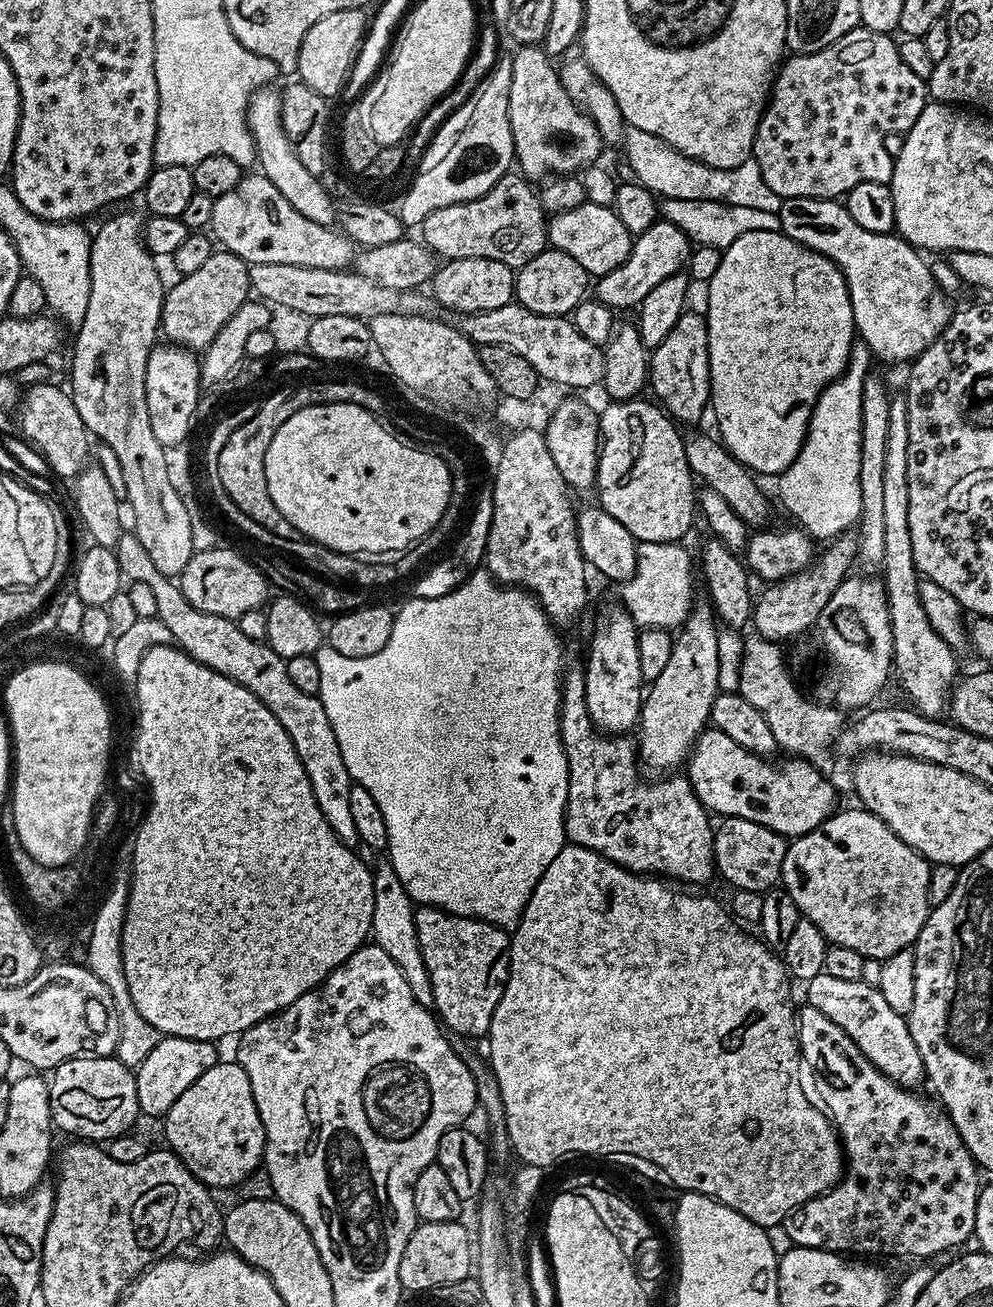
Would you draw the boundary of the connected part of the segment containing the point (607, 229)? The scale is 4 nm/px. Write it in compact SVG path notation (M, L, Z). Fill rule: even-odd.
M579 204L574 206L574 210L555 213L547 221L547 243L570 254L570 258L574 258L574 262L578 262L578 266L582 266L582 270L586 270L592 278L618 270L618 266L622 266L630 254L633 239L633 233L622 226L622 218L618 218L614 209L597 204Z

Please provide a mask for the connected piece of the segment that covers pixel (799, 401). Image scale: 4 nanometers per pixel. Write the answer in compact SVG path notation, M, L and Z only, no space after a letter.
M781 231L743 234L729 248L723 249L722 253L718 270L715 271L712 280L706 284L706 289L708 289L706 321L708 325L709 378L711 380L710 412L716 415L716 428L720 431L716 431L718 439L727 448L729 454L738 463L744 464L752 474L761 472L764 476L776 478L792 465L794 458L798 458L804 445L804 439L808 437L808 420L812 417L812 409L816 406L817 398L823 394L825 388L833 380L838 380L843 376L844 370L852 358L852 345L858 336L854 322L854 310L844 275L840 273L838 265L832 260L827 260L822 254L803 248Z

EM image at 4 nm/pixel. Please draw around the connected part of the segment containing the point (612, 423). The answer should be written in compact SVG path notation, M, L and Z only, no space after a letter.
M635 398L630 400L618 400L609 403L609 408L599 413L598 423L600 425L600 439L602 443L598 448L598 459L596 462L596 482L594 485L595 491L600 491L599 507L604 511L609 512L615 520L622 522L622 526L626 526L626 530L630 530L632 537L639 543L658 542L659 544L674 544L683 541L684 535L692 528L692 519L697 519L698 509L696 506L696 494L698 491L697 485L694 483L694 475L691 469L688 468L686 450L684 449L684 436L681 429L670 419L668 413L663 407L657 406L655 403L647 404L643 398Z

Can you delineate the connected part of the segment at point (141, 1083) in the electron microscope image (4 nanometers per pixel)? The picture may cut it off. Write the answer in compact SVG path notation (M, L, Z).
M164 1036L160 1039L154 1050L135 1069L141 1113L145 1117L148 1115L163 1118L170 1106L174 1106L174 1102L178 1102L178 1098L182 1098L182 1094L186 1094L186 1090L190 1090L190 1086L198 1082L202 1074L206 1074L206 1070L218 1063L216 1048L217 1045L210 1040L191 1040L177 1036Z

